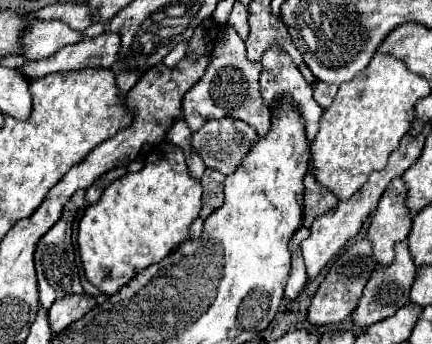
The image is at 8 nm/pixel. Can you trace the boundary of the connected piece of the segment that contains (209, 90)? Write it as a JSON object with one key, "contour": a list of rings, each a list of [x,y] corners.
{"contour":[[[229,23],[225,25],[225,41],[215,43],[211,55],[213,59],[205,75],[183,97],[183,119],[187,121],[189,129],[197,131],[209,119],[235,117],[251,125],[259,137],[267,135],[267,131],[271,129],[271,111],[267,111],[267,107],[261,103],[261,91],[259,91],[261,63],[245,59],[245,41],[241,41],[233,25]]]}

